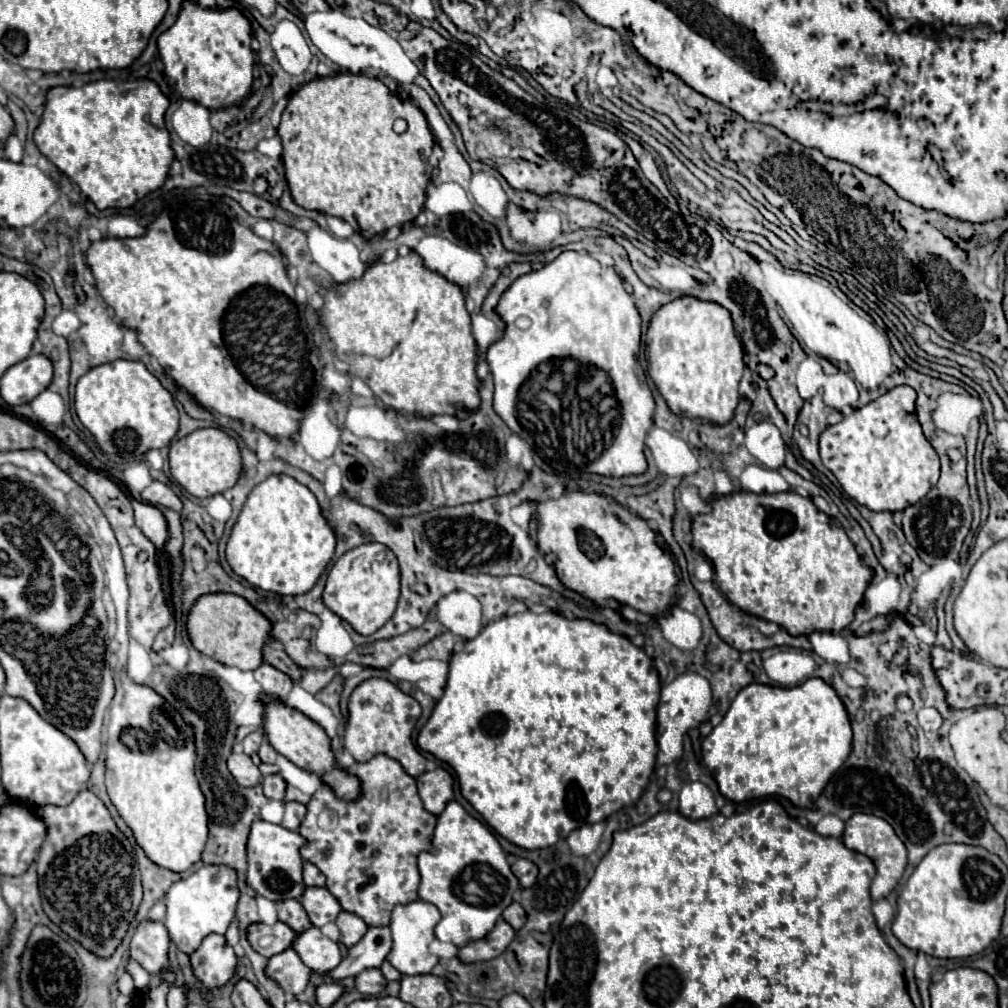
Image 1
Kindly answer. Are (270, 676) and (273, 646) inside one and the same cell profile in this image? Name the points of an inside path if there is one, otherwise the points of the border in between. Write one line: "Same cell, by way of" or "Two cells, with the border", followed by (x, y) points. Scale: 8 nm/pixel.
Two cells, with the border (264, 662), (268, 662), (276, 667), (276, 669), (283, 671), (288, 677), (293, 679), (293, 682)

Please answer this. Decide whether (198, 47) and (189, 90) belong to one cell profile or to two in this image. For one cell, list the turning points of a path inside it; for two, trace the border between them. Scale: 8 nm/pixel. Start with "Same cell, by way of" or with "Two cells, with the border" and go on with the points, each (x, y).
Same cell, by way of (201, 75)

